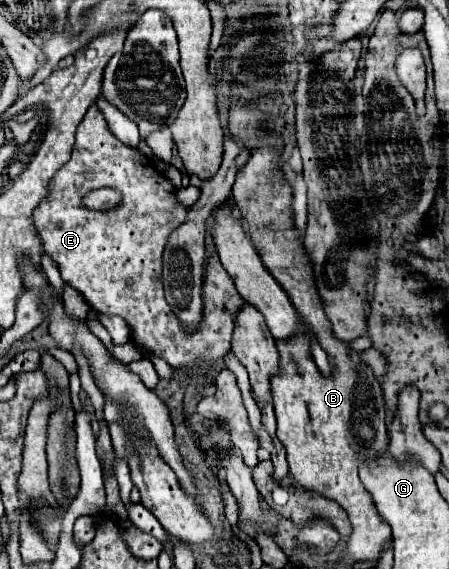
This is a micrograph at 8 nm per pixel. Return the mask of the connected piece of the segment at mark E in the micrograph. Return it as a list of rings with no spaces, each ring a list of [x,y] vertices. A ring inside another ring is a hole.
[[[90,106],[76,130],[72,158],[54,176],[48,198],[34,210],[34,222],[44,242],[44,250],[56,262],[62,280],[78,290],[94,310],[122,316],[130,326],[134,344],[146,346],[172,368],[198,370],[198,364],[208,368],[220,362],[224,354],[230,352],[232,338],[232,352],[248,368],[252,390],[262,402],[266,402],[270,394],[270,378],[278,368],[276,342],[264,316],[252,304],[246,302],[240,310],[242,298],[236,292],[230,274],[222,268],[218,254],[208,262],[204,318],[196,332],[186,334],[164,300],[160,258],[168,234],[184,222],[186,212],[186,208],[176,204],[170,180],[160,176],[154,162],[136,148],[122,144],[108,130],[98,106]],[[98,188],[120,190],[122,204],[110,212],[84,210],[80,206],[82,196]]]

